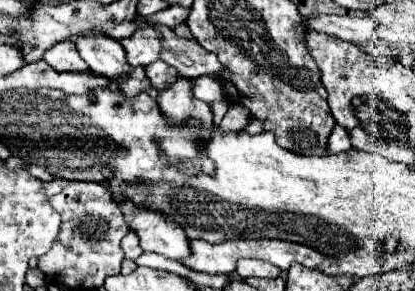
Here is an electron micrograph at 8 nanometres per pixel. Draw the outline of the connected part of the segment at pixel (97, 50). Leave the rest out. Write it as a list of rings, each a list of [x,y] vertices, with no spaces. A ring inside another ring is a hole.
[[[93,32],[89,36],[75,36],[73,42],[77,44],[77,50],[81,58],[89,64],[91,72],[107,76],[127,98],[135,98],[137,94],[153,88],[151,80],[145,74],[145,68],[131,66],[119,42],[103,36],[101,32]]]

